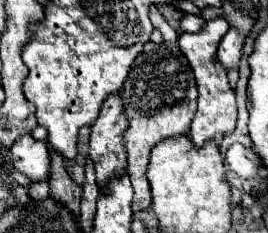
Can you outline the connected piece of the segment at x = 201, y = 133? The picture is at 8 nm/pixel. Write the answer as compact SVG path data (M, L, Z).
M216 17L212 21L206 21L206 27L202 31L182 33L178 39L180 51L188 59L196 77L196 85L198 85L198 111L194 115L192 131L190 131L190 141L196 145L196 149L200 149L206 141L216 139L218 135L222 137L230 135L236 127L236 97L228 85L226 71L220 67L216 59L218 43L226 35L226 31L228 31L228 23L222 17Z

